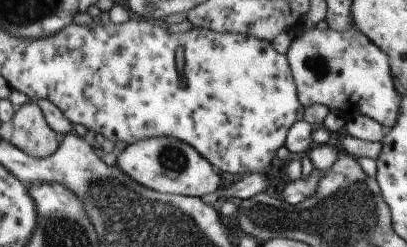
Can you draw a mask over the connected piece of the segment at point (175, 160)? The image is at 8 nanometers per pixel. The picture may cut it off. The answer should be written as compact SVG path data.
M154 137L127 145L118 153L117 167L146 188L169 195L198 197L215 193L220 188L219 171L191 146L168 137Z

